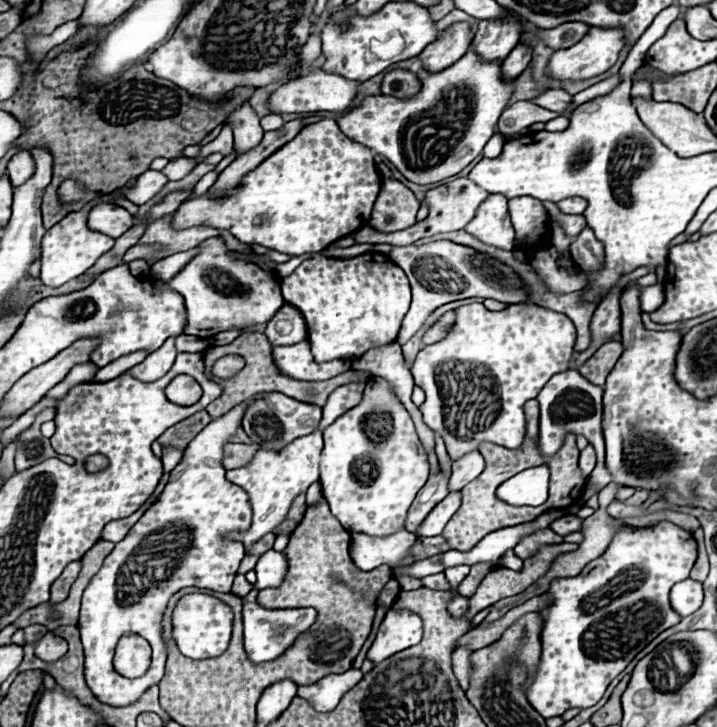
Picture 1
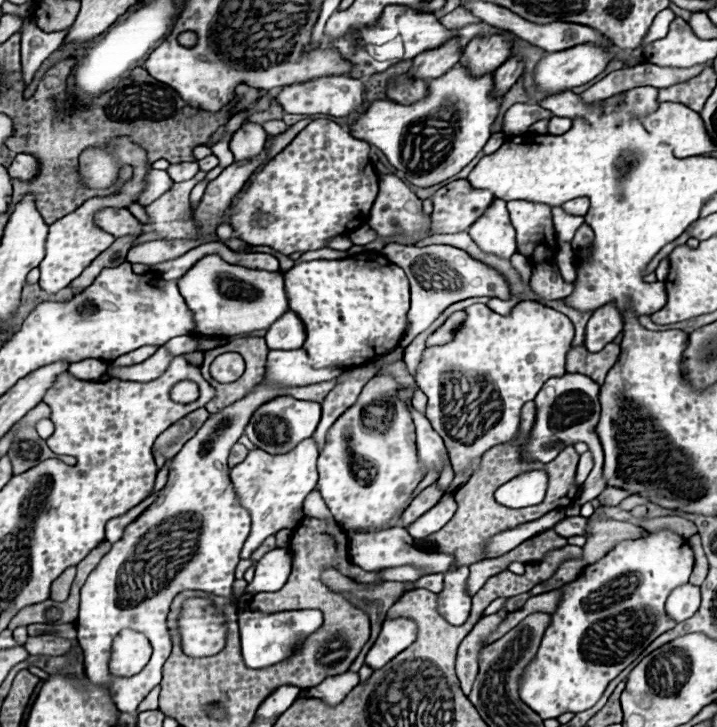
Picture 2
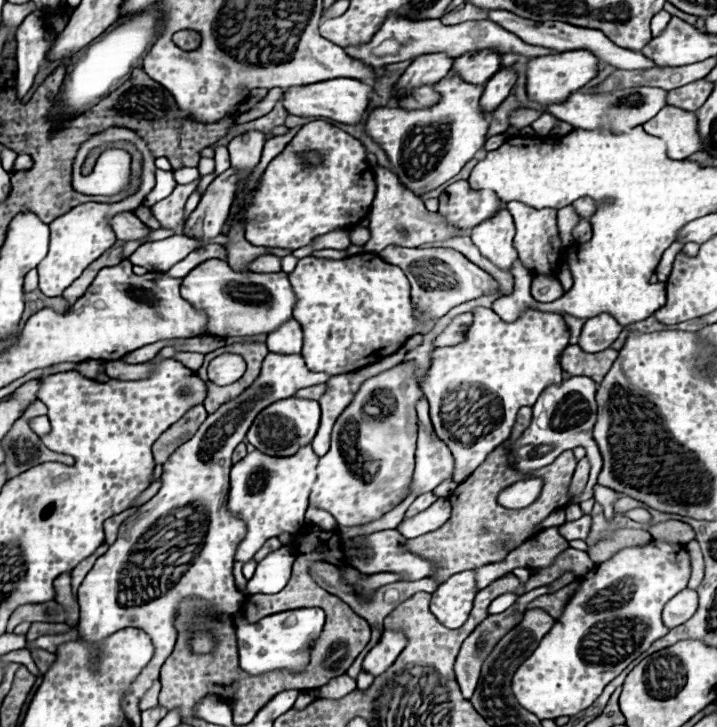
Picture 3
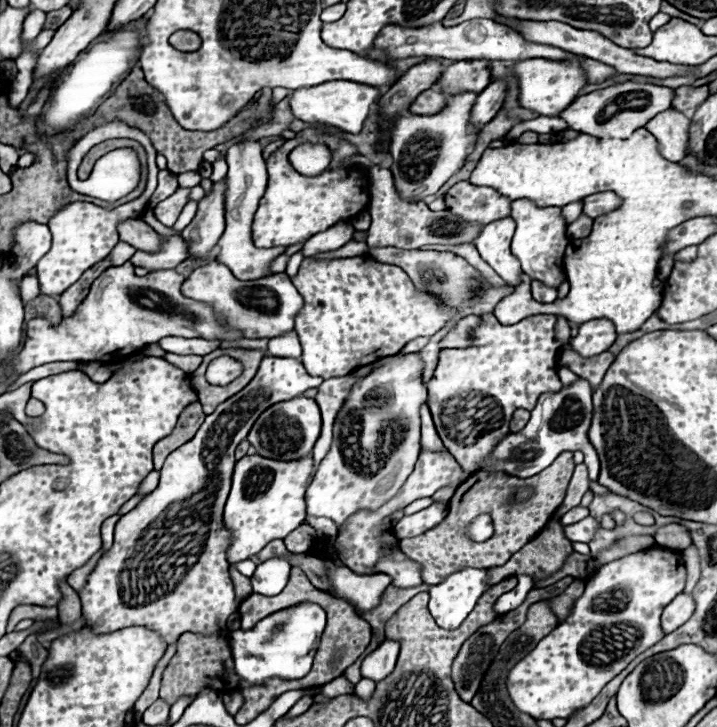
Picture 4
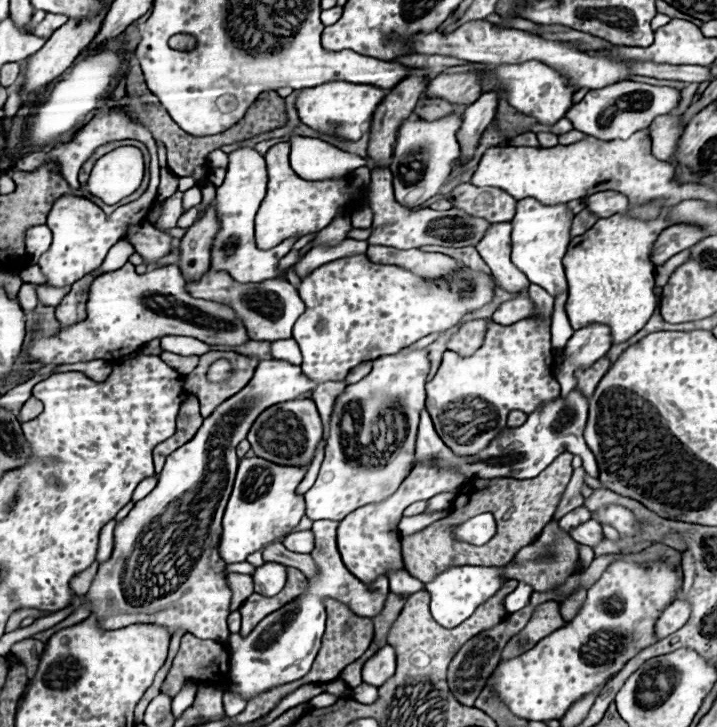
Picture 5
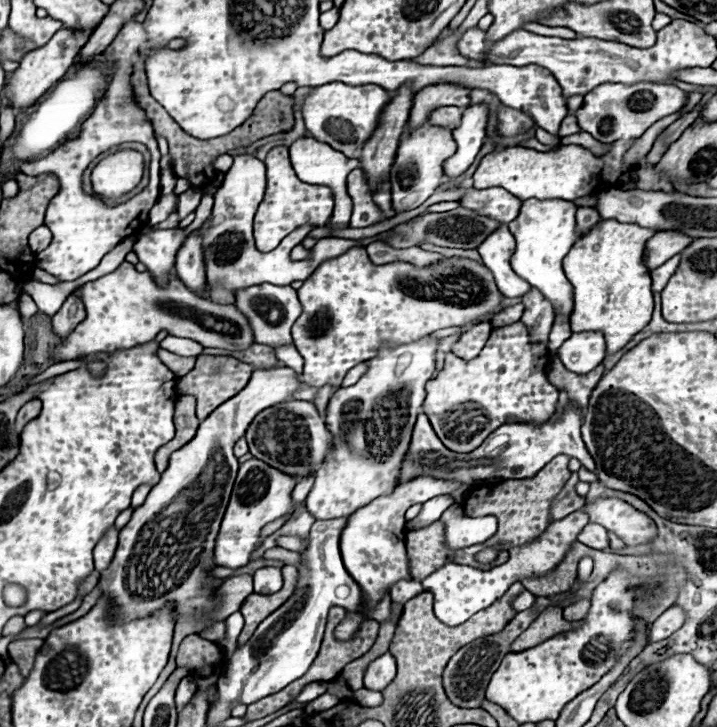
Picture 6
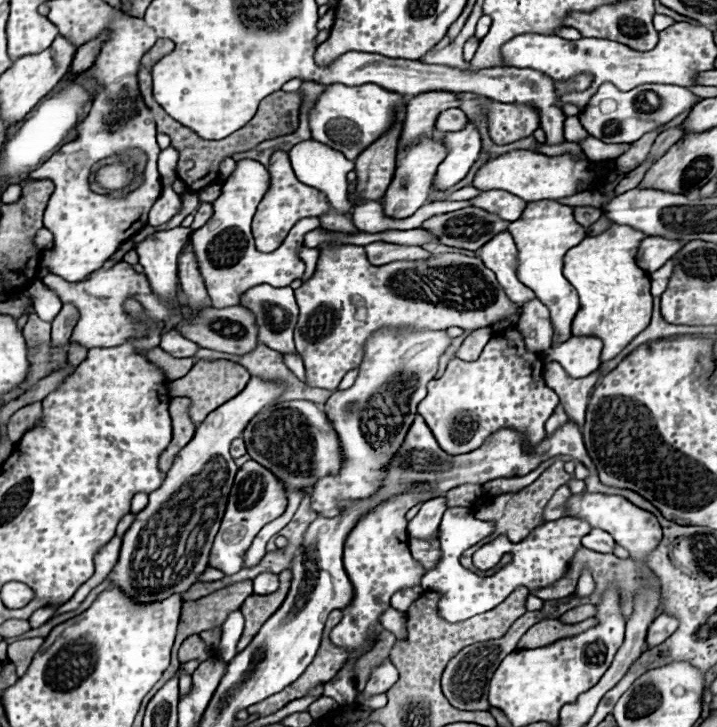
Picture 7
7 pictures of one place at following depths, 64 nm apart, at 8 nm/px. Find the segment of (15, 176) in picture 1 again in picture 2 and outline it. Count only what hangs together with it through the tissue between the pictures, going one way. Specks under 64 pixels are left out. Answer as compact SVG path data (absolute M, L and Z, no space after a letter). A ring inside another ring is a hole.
M16 154L16 158L8 166L8 174L14 180L26 182L26 178L32 178L32 172L36 172L36 168L38 168L38 162L36 162L34 156L30 156L30 154Z

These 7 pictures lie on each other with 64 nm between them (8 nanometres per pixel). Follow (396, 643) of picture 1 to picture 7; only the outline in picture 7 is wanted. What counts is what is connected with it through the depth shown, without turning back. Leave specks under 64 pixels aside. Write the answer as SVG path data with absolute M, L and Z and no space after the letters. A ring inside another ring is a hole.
M384 660L380 666L376 666L370 674L370 680L366 682L364 688L364 696L372 696L372 694L382 694L386 692L394 682L398 680L398 670L394 668L394 664L390 660Z

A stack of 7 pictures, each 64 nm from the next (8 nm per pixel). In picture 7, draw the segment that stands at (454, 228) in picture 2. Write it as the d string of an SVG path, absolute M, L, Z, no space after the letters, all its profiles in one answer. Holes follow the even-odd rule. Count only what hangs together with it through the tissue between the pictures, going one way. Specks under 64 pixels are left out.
M492 190L492 192L480 192L478 196L470 198L470 204L476 208L482 208L490 214L500 216L502 220L514 222L520 218L526 202L520 200L518 196L512 196L508 192L502 190Z

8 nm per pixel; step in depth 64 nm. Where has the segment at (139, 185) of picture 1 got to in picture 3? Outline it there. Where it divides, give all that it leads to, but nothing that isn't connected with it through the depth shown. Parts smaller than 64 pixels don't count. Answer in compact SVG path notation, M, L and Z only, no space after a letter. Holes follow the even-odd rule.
M156 170L156 186L152 188L152 192L148 194L148 198L146 198L142 204L150 208L150 206L154 206L156 202L160 202L162 198L170 196L174 188L176 188L174 174L172 174L172 172L166 172L166 170Z

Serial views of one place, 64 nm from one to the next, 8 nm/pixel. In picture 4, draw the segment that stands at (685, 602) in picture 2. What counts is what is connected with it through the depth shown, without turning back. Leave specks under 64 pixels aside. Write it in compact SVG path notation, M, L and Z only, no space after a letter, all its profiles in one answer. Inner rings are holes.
M682 592L678 594L662 612L662 630L668 634L676 628L680 628L692 614L694 614L696 602L692 598L692 594Z

